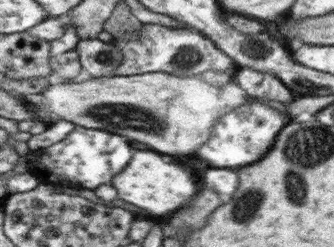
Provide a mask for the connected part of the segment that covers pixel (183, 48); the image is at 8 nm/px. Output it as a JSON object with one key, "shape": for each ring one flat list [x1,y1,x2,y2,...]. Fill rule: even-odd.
{"shape":[[143,24,141,30,129,38,113,39,114,43,124,55,121,65,113,72,116,75,130,76,146,73,174,73,176,76,189,77,190,75,210,75,215,76,216,73,226,72,234,78,234,62,218,46,214,46,213,39,208,40,201,31,194,32,186,27,170,28,160,24]]}

